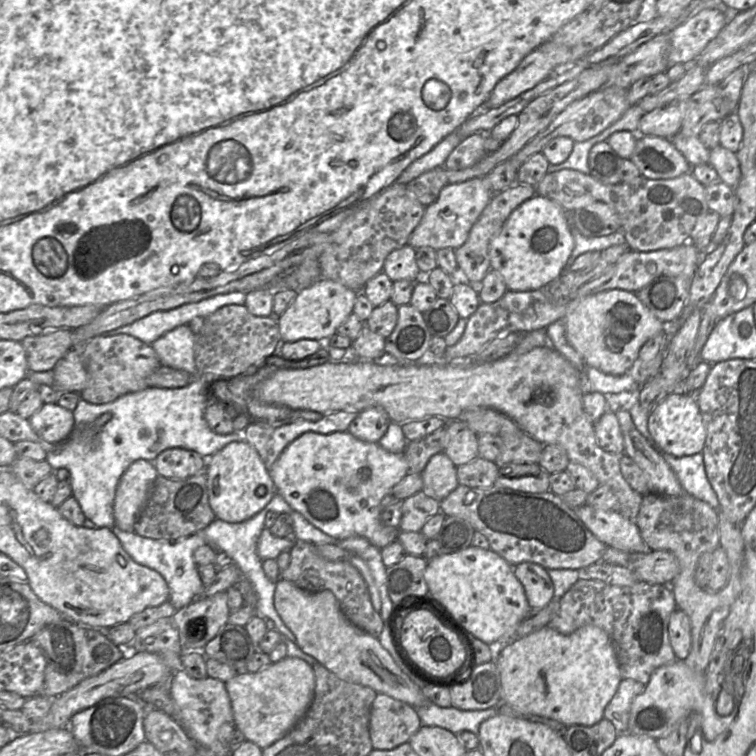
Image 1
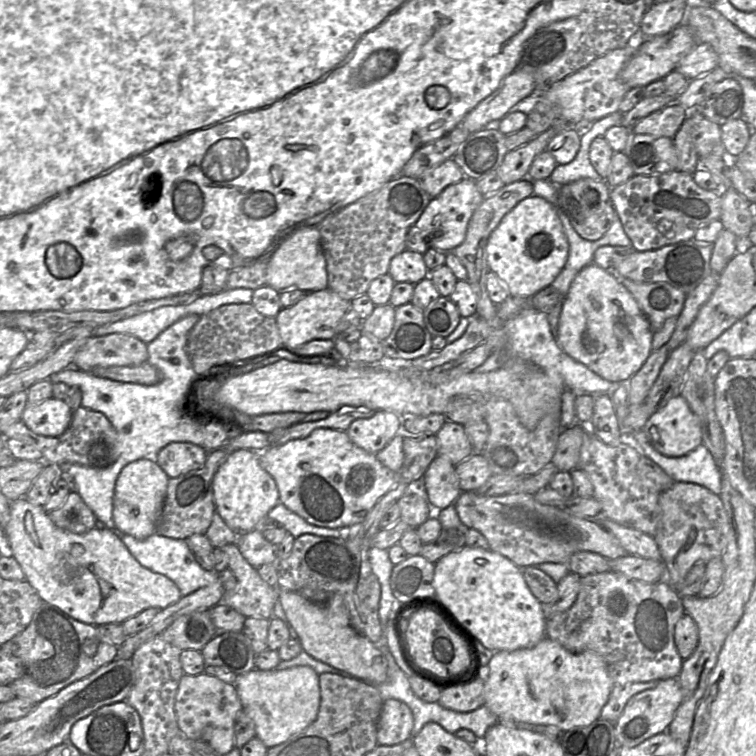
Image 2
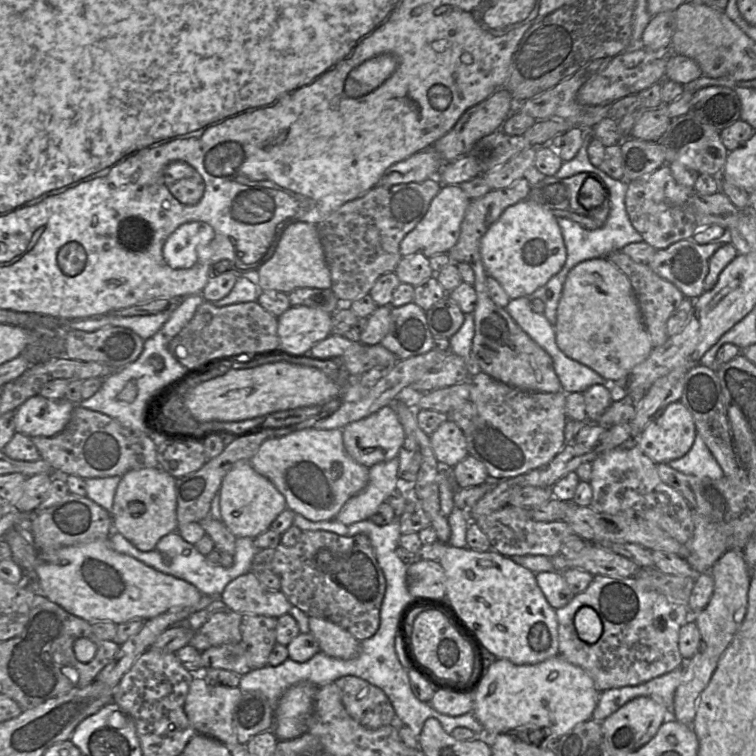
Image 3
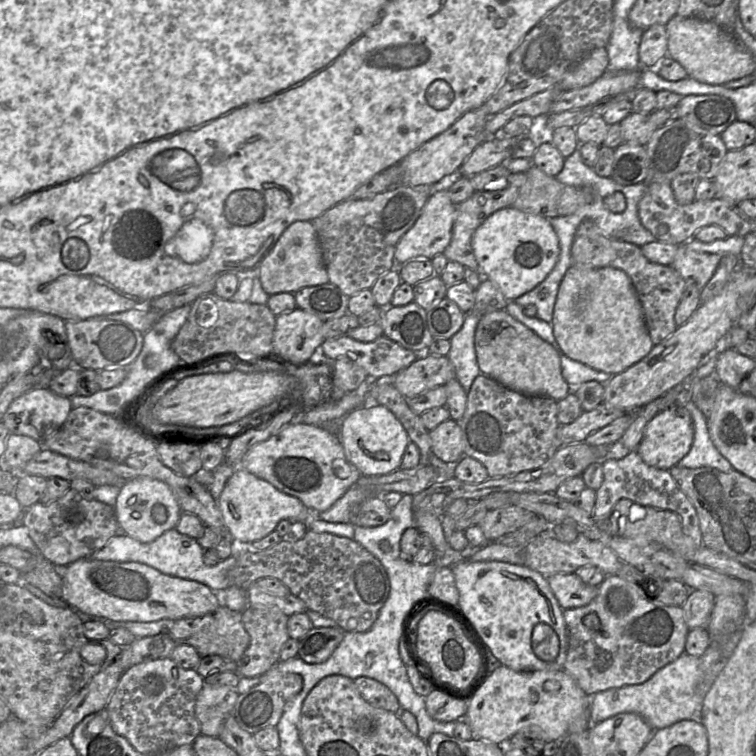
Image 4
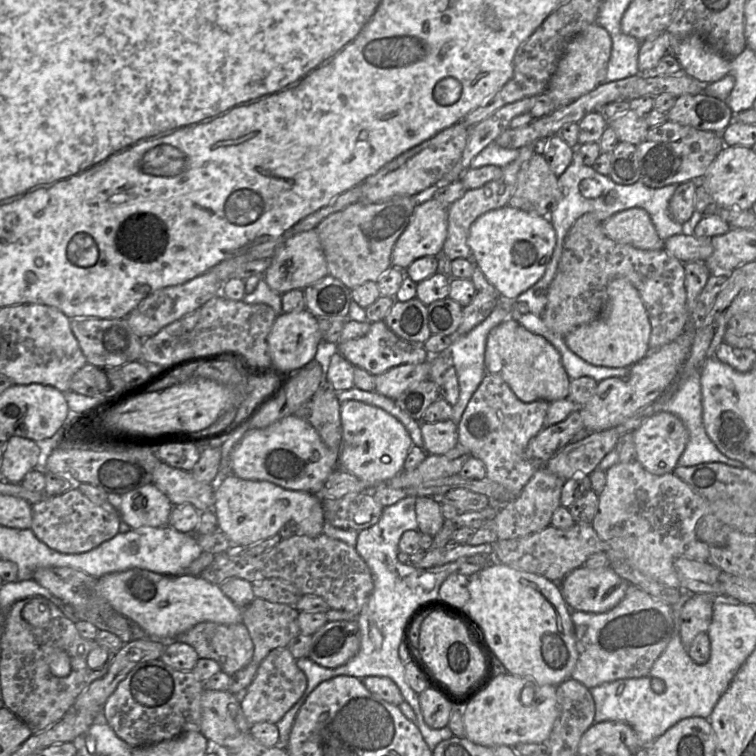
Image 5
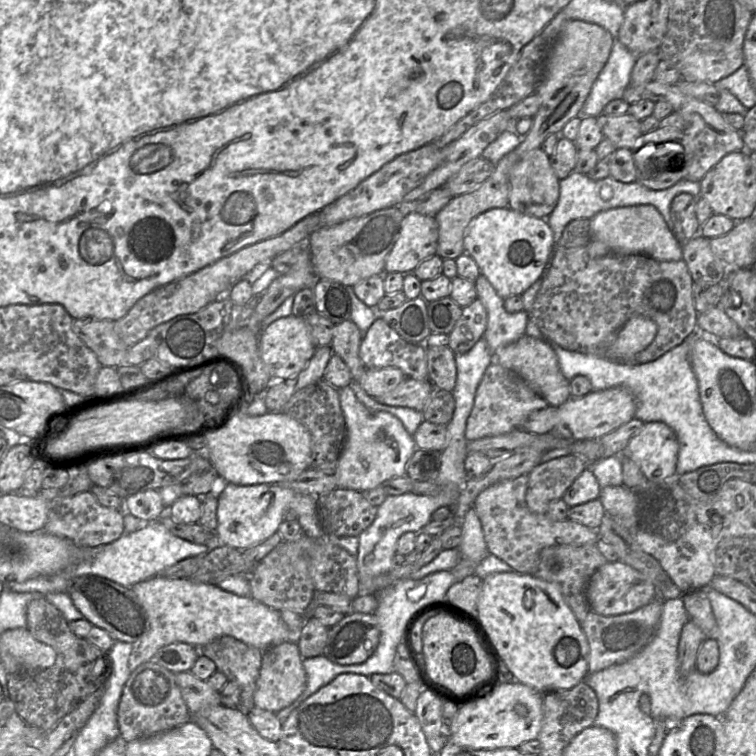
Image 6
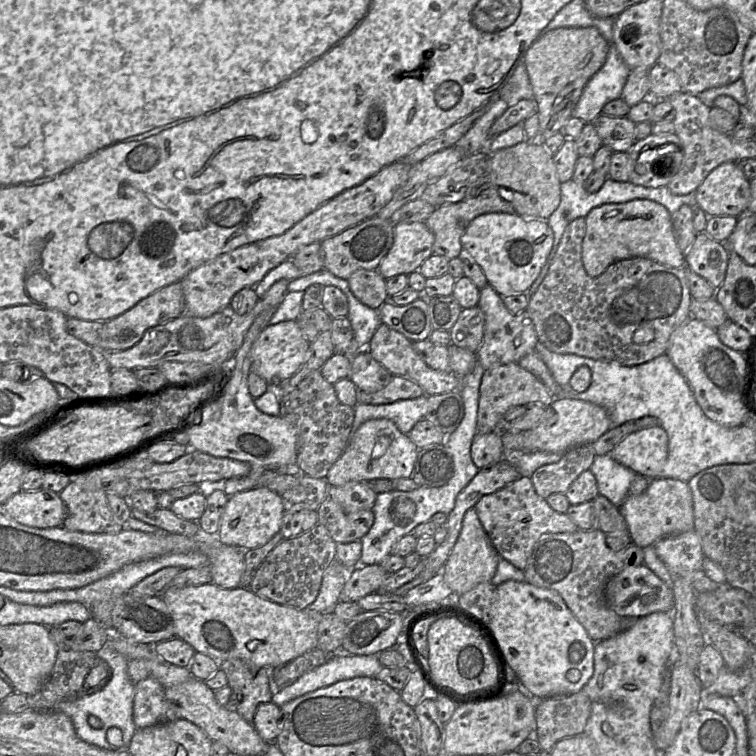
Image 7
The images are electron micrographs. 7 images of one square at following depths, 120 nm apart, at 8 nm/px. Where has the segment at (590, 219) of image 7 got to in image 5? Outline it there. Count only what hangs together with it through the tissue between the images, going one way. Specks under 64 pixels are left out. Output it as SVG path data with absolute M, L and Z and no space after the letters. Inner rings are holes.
M630 208L614 214L603 222L605 234L618 243L628 244L642 250L662 250L662 240L642 208Z

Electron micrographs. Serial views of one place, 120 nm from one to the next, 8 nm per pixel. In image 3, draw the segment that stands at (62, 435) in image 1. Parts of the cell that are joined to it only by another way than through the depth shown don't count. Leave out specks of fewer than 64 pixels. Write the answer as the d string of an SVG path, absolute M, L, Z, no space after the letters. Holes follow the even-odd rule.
M36 394L15 410L15 430L29 437L55 436L69 422L74 407L65 398L48 399Z

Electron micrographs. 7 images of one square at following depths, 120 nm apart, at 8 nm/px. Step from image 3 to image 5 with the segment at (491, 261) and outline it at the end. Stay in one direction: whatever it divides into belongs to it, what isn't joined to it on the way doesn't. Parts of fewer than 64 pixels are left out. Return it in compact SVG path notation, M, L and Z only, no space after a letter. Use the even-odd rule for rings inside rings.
M507 205L478 217L470 227L467 244L474 264L481 269L498 294L504 299L514 300L543 276L556 245L556 232L548 216L529 214Z

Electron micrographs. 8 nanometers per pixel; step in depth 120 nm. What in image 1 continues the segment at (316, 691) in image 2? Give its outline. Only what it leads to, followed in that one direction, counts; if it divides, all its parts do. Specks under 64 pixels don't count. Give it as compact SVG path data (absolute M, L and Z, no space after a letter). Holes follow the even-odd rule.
M285 657L258 672L238 673L225 682L231 700L235 727L264 749L283 738L306 714L315 690L315 674L301 658Z

